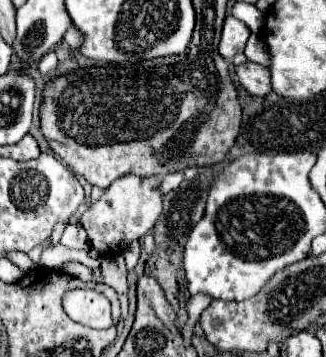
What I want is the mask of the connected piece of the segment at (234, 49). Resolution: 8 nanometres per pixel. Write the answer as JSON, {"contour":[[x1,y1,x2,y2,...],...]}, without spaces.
{"contour":[[226,16,224,28,222,28,222,38,218,44,218,52,222,54,222,58,230,60,234,54,244,52,248,36,250,36,250,28,244,22,240,22,234,16]]}

